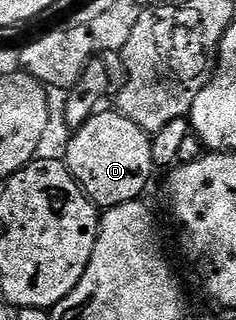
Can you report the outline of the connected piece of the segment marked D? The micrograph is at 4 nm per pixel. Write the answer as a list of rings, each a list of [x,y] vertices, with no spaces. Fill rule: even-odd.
[[[118,110],[103,111],[96,111],[82,126],[74,129],[72,136],[75,137],[67,144],[65,163],[71,177],[91,203],[106,210],[140,199],[151,180],[155,163],[151,153],[151,136],[146,130]]]

